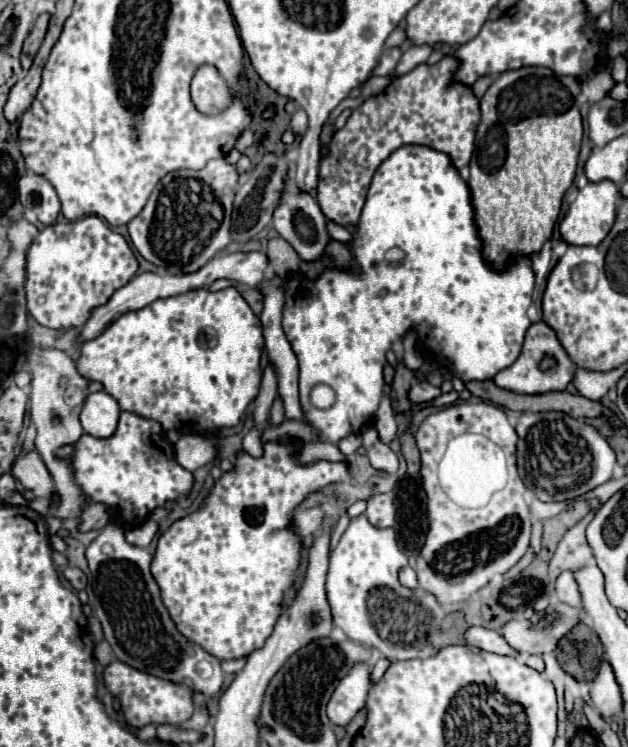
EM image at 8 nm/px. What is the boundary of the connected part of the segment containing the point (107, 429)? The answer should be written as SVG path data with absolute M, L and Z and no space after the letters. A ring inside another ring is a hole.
M106 391L90 393L80 411L82 429L88 435L94 435L100 439L104 439L116 431L118 417L120 417L120 407L118 407L116 399L112 399L112 395L108 395Z

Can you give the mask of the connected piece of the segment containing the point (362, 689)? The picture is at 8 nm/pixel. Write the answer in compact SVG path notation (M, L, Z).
M354 663L354 667L340 679L326 709L334 725L348 725L364 707L372 685L370 671L372 669L368 663Z

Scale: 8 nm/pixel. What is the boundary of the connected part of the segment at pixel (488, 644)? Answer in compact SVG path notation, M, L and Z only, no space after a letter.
M468 627L464 633L464 641L484 649L484 651L492 651L498 655L512 655L512 647L508 647L508 643L504 643L504 637L492 629L486 627Z

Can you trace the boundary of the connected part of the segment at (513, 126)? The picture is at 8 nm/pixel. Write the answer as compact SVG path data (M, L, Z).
M522 67L496 77L480 99L482 121L476 131L476 151L470 161L470 189L476 221L484 243L484 257L494 267L502 267L512 255L534 255L550 239L566 189L576 175L578 151L582 143L582 117L576 105L580 81L556 75L546 67Z

